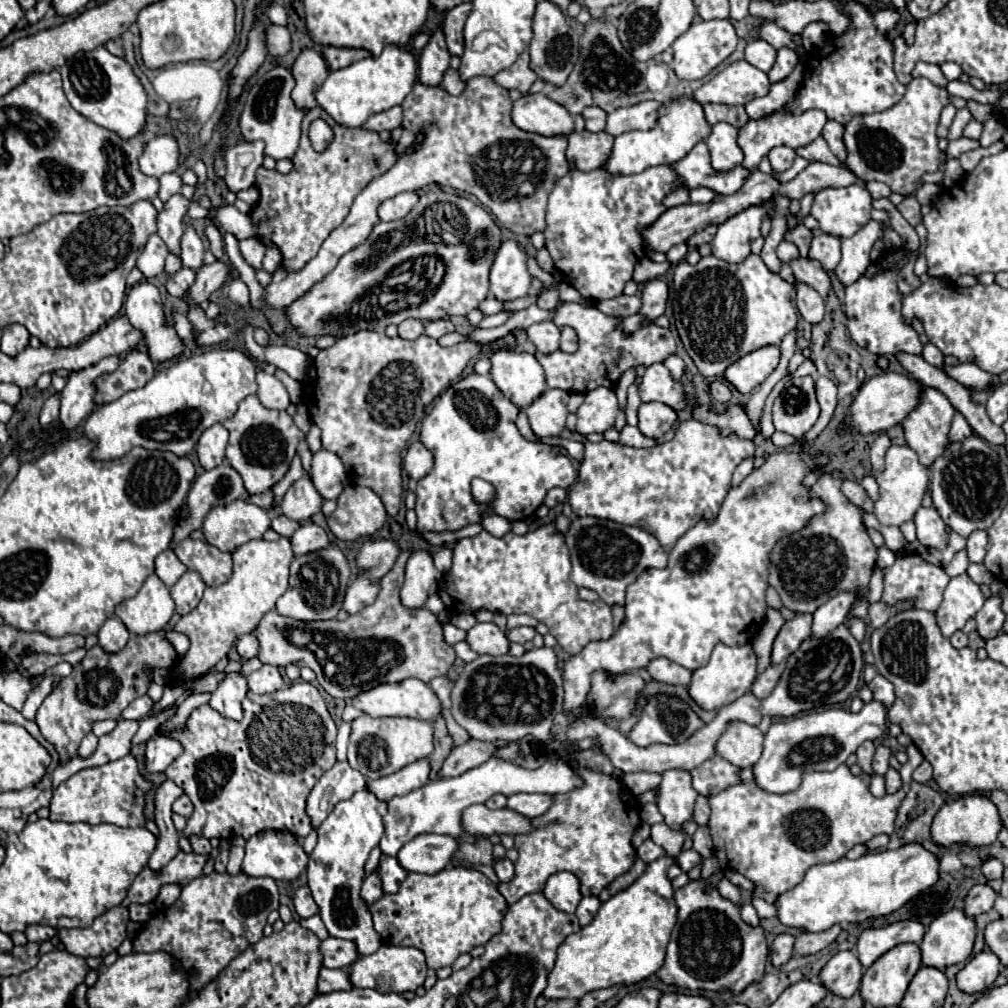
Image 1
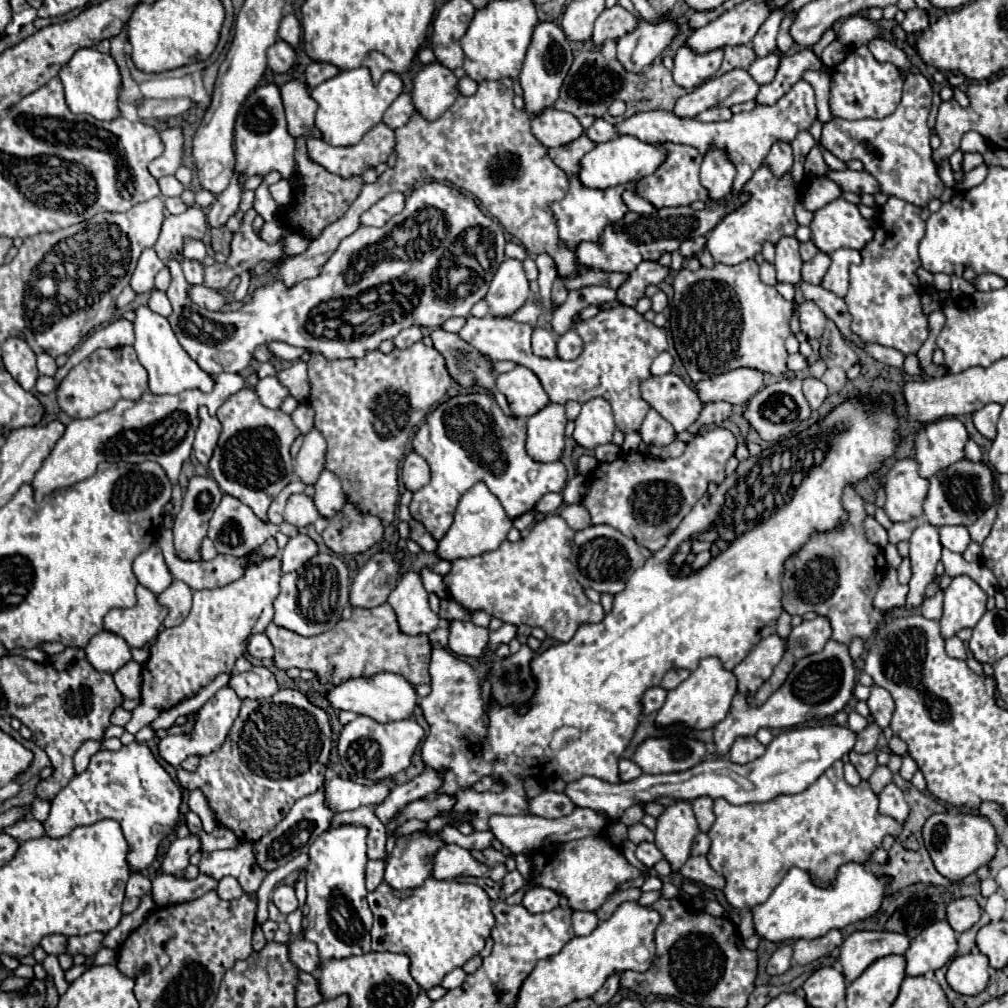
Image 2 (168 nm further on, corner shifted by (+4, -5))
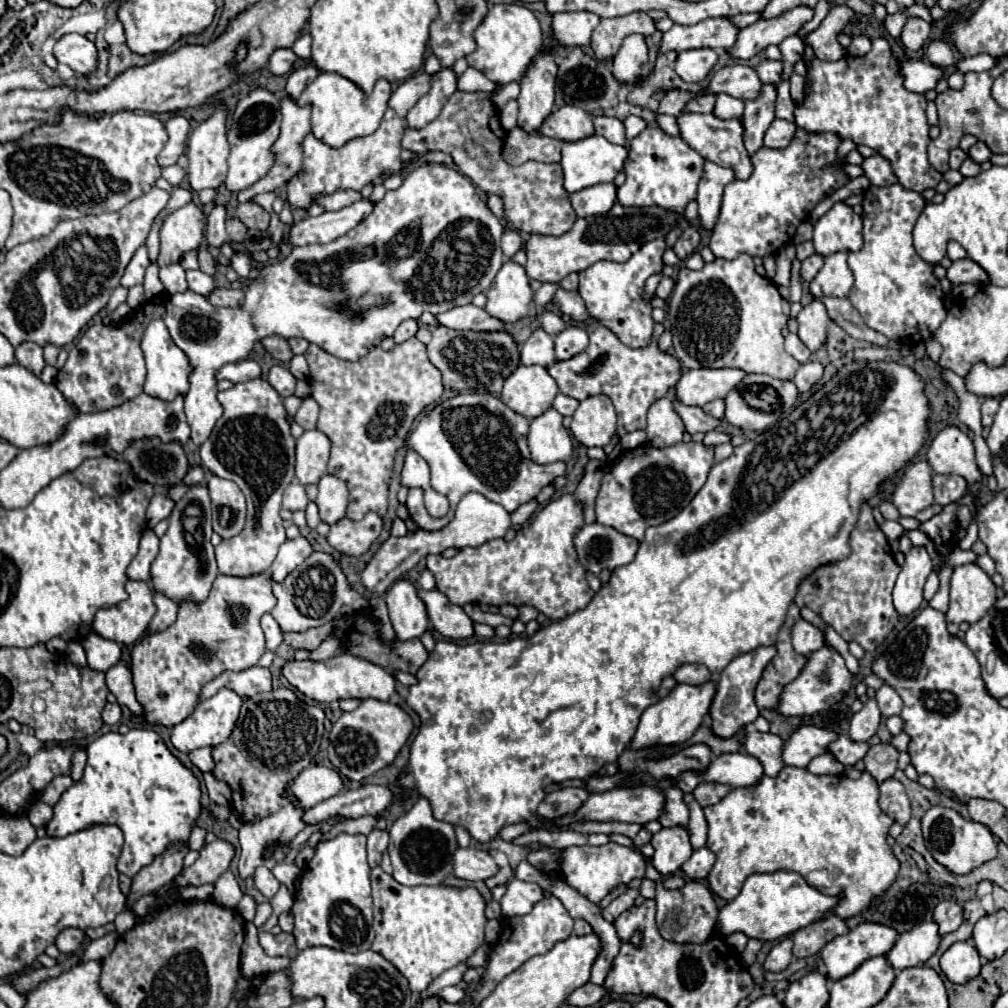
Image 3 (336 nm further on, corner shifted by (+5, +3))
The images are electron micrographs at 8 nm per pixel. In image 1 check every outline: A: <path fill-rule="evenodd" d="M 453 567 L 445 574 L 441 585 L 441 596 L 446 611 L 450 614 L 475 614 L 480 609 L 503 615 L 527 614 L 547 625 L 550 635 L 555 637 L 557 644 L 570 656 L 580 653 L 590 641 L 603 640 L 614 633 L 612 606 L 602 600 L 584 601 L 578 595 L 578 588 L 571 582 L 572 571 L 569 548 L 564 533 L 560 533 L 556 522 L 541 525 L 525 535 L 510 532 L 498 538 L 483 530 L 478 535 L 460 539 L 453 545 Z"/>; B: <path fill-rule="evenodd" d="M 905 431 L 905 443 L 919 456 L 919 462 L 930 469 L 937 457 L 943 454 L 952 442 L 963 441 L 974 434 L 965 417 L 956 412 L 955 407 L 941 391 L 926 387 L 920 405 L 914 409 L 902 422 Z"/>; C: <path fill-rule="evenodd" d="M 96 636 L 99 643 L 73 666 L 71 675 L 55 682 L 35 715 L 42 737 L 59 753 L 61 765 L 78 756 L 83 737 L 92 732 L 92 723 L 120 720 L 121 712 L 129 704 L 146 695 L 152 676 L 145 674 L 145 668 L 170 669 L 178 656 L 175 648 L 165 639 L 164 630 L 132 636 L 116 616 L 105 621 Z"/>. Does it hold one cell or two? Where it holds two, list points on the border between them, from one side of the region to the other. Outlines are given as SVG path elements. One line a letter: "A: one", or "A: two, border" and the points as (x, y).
A: one
B: two, border (955, 411), (948, 434), (948, 439), (951, 442)
C: two, border (131, 635), (124, 646), (117, 652), (107, 652), (98, 643)

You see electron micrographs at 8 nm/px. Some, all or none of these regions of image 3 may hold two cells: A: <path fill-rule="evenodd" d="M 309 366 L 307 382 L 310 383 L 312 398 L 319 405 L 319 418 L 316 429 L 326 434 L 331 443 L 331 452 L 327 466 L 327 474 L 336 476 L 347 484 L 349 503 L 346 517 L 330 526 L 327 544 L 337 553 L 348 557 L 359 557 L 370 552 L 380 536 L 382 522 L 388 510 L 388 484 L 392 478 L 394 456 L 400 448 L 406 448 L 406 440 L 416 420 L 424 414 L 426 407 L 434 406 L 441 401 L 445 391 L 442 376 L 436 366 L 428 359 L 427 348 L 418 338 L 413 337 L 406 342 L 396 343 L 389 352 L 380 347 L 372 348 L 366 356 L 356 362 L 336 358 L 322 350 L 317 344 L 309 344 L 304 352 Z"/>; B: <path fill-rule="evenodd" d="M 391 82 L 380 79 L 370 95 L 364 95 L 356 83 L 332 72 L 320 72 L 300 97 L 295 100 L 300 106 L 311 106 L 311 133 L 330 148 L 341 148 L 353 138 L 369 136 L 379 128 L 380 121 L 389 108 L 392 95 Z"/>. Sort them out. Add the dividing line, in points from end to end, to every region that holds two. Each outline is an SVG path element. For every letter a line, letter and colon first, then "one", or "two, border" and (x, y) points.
A: two, border (346, 517), (358, 520), (367, 512), (374, 512), (384, 518)
B: one

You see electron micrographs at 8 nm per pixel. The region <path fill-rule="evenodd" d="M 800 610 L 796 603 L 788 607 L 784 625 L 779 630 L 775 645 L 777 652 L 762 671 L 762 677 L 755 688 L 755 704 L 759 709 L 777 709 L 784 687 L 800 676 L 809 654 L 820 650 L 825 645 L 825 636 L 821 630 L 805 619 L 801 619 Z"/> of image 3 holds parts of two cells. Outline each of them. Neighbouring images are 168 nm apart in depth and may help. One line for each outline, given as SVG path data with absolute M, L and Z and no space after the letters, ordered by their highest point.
M790 604L784 625L778 633L776 654L762 671L755 688L755 704L759 709L777 709L784 687L800 676L808 657L796 653L791 642L791 630L801 620L800 607Z
M805 619L798 620L791 630L791 642L796 653L809 656L825 645L824 635Z

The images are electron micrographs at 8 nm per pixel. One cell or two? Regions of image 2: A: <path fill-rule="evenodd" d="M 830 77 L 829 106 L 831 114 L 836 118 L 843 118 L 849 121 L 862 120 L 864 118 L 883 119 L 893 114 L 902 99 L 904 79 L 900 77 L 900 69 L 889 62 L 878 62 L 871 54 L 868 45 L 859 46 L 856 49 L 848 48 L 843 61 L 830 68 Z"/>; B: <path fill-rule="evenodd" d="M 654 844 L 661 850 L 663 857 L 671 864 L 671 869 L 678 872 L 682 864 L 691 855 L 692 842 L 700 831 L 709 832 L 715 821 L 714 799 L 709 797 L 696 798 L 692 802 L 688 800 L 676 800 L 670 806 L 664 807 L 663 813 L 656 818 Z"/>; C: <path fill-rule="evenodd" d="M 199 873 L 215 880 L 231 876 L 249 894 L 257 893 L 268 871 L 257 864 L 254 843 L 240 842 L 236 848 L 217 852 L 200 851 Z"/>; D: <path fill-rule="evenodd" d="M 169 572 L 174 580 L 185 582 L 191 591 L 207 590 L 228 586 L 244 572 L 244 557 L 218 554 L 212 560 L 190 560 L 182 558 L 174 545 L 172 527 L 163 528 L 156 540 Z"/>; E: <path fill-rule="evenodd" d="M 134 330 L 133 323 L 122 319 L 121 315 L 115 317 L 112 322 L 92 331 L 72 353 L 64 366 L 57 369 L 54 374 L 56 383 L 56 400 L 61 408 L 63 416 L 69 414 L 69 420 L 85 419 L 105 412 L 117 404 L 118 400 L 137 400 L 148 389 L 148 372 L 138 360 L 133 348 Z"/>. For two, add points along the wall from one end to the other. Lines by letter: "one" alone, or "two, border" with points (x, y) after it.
A: one
B: two, border (691, 802), (692, 812), (700, 830)
C: one
D: one
E: two, border (131, 345), (98, 347), (65, 375), (58, 389)

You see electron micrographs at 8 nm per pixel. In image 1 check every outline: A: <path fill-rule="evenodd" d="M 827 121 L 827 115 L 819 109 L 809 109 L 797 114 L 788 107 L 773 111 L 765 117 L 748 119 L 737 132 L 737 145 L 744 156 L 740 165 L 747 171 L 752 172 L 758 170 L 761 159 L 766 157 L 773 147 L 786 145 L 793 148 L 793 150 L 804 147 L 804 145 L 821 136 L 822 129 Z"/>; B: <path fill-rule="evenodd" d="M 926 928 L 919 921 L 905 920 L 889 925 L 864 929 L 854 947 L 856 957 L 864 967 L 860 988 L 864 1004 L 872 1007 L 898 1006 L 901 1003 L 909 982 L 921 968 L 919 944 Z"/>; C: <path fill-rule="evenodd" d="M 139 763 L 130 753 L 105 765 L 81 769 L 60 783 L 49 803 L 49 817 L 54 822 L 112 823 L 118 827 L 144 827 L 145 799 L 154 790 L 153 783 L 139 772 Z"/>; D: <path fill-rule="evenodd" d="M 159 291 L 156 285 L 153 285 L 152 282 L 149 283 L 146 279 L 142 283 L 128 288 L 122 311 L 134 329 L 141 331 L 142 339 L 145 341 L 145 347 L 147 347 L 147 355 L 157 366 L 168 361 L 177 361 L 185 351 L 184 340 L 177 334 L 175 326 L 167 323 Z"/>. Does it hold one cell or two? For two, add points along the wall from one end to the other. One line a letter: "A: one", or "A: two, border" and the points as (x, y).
A: one
B: two, border (918, 945), (914, 942), (896, 944), (887, 952), (881, 954), (864, 970)
C: one
D: one

